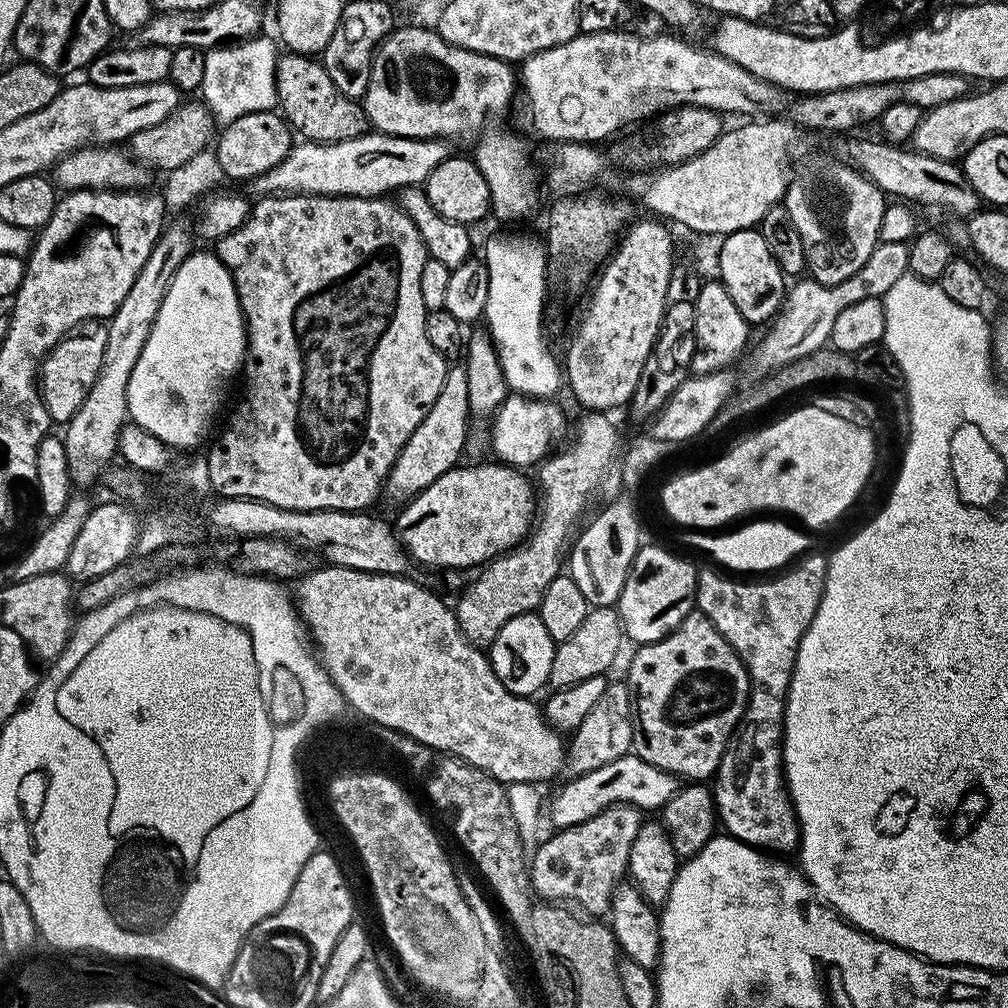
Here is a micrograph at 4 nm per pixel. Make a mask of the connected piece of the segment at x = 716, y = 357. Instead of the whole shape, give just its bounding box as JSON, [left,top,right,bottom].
[691,279,750,376]

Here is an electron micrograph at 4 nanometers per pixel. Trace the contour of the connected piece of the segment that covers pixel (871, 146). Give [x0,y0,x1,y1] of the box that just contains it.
[845,138,982,218]

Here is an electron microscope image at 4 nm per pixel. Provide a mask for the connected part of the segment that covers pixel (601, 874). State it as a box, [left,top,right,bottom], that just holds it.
[530,806,641,918]

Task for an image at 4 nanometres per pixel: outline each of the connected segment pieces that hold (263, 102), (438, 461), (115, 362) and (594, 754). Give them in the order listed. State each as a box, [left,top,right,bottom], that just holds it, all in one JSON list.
[[200,35,277,124],[383,366,470,502],[62,223,193,485],[562,681,633,778]]

